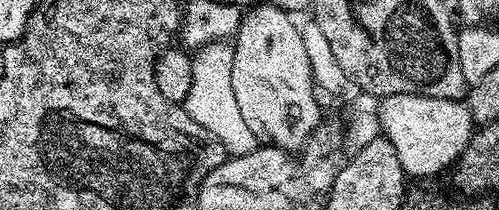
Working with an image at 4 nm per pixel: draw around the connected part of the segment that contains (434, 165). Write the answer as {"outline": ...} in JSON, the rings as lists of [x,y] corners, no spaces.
{"outline":[[[385,95],[380,100],[380,125],[379,130],[382,132],[383,138],[390,141],[390,145],[398,153],[398,161],[402,165],[405,176],[416,179],[424,179],[427,175],[436,175],[439,171],[447,172],[449,168],[455,164],[456,160],[460,158],[460,154],[466,149],[468,142],[472,140],[474,134],[474,124],[472,122],[472,115],[468,111],[467,102],[458,99],[439,99],[438,97],[422,97],[421,95]]]}

